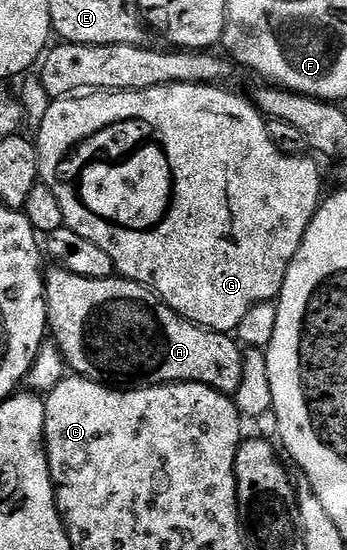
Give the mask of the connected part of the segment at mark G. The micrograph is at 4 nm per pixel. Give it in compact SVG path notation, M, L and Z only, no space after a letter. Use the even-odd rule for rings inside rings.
M159 85L153 89L143 89L133 93L127 91L123 93L92 91L87 95L73 95L63 99L56 99L49 104L52 106L45 111L44 118L40 121L40 134L34 137L34 144L37 153L40 154L39 180L42 182L43 188L45 185L52 192L52 197L56 200L56 205L60 208L61 215L64 216L63 224L67 228L72 229L78 235L82 235L82 239L90 239L90 243L94 243L94 247L102 247L102 251L106 251L106 255L110 255L112 268L119 276L125 277L127 281L136 281L139 285L144 285L151 289L163 304L172 308L185 321L193 321L203 329L212 329L215 333L231 334L238 327L238 323L242 323L242 318L246 315L246 311L250 311L250 307L254 307L258 303L266 303L267 301L275 302L279 298L282 291L282 283L286 279L286 271L290 267L290 263L294 259L294 255L298 251L298 247L314 219L316 210L320 208L322 192L320 193L320 169L311 161L313 158L308 155L303 157L282 155L282 151L278 151L278 147L274 147L274 143L270 143L268 127L259 108L249 98L248 102L246 98L239 97L238 94L231 93L230 90L224 88L228 87L221 87L220 85Z

